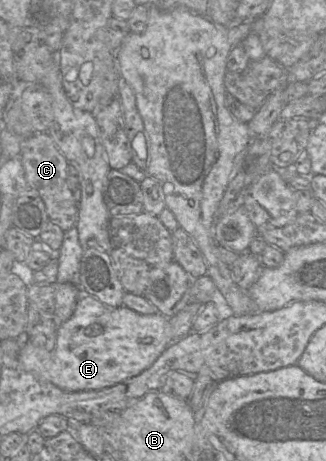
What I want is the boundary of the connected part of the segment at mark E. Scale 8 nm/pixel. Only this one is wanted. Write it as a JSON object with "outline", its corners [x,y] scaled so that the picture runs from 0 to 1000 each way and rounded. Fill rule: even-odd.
{"outline":[[[248,633],[248,644],[239,649],[233,668],[224,683],[187,703],[172,716],[172,748],[160,761],[144,761],[132,755],[101,748],[89,738],[77,742],[74,751],[61,759],[52,774],[52,800],[71,803],[77,807],[95,809],[110,816],[120,824],[144,826],[178,842],[209,848],[209,850],[239,850],[239,848],[285,848],[310,846],[328,839],[350,837],[356,833],[374,831],[405,818],[433,811],[442,803],[457,798],[482,777],[509,759],[509,755],[528,744],[525,740],[525,716],[515,698],[515,690],[494,679],[439,683],[426,681],[393,666],[340,666],[279,640],[258,640]]]}

